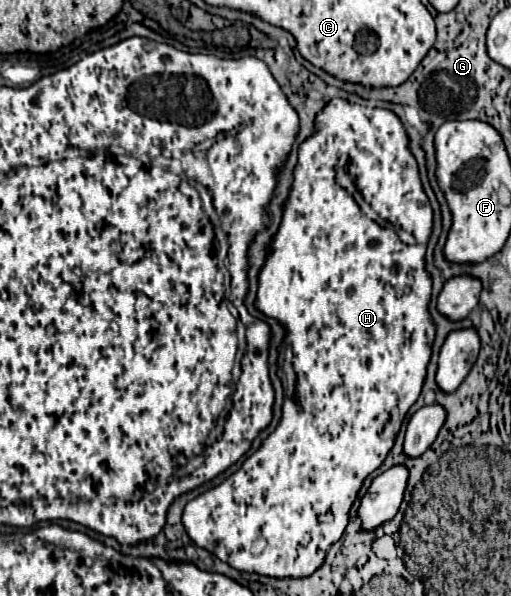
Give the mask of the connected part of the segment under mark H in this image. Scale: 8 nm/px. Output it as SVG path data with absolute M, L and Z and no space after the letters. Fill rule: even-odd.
M334 97L322 107L322 111L318 111L318 117L314 119L314 127L316 127L314 133L310 137L306 137L306 141L302 141L298 147L298 165L294 167L294 183L292 183L292 189L290 189L286 203L282 205L282 223L280 223L278 231L274 233L274 237L270 239L266 261L258 273L258 293L254 299L254 307L260 313L264 313L266 317L276 319L284 327L288 339L292 341L292 353L294 353L292 365L296 371L296 397L284 399L282 419L280 419L278 427L262 441L260 449L254 455L246 457L242 467L236 473L232 473L228 479L224 479L220 485L208 489L206 493L188 501L188 505L184 507L184 513L182 513L182 525L186 527L186 533L190 535L190 539L198 547L210 551L220 561L228 563L230 567L234 567L238 571L260 573L260 575L268 575L268 577L276 577L276 579L310 577L316 569L320 569L324 565L326 551L330 549L330 545L334 545L342 537L342 533L348 525L350 509L358 497L358 491L360 491L364 479L382 465L382 461L386 459L386 455L390 453L390 449L394 445L394 439L400 431L400 425L402 425L408 409L414 405L414 401L420 395L420 389L422 389L424 379L426 379L428 361L432 355L432 343L436 337L436 325L434 325L432 315L430 315L432 277L426 271L426 245L428 245L428 239L430 239L432 227L434 227L434 211L432 211L428 195L424 193L420 173L418 173L418 161L410 151L410 139L408 139L408 133L402 125L400 117L390 109L362 107L362 105L352 103L348 99ZM344 151L348 151L348 155L350 155L348 165L346 165L348 175L354 179L356 187L360 189L364 199L370 203L370 207L374 207L374 211L380 215L380 219L384 221L382 225L368 219L360 211L356 201L334 183L332 167L338 161L338 155ZM256 537L264 537L268 541L266 549L260 555L250 553L250 545Z

